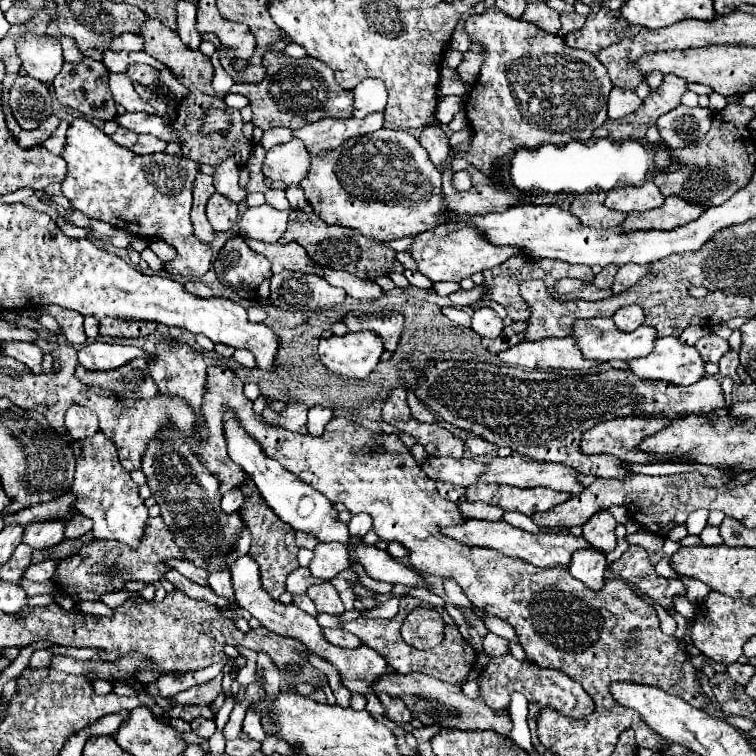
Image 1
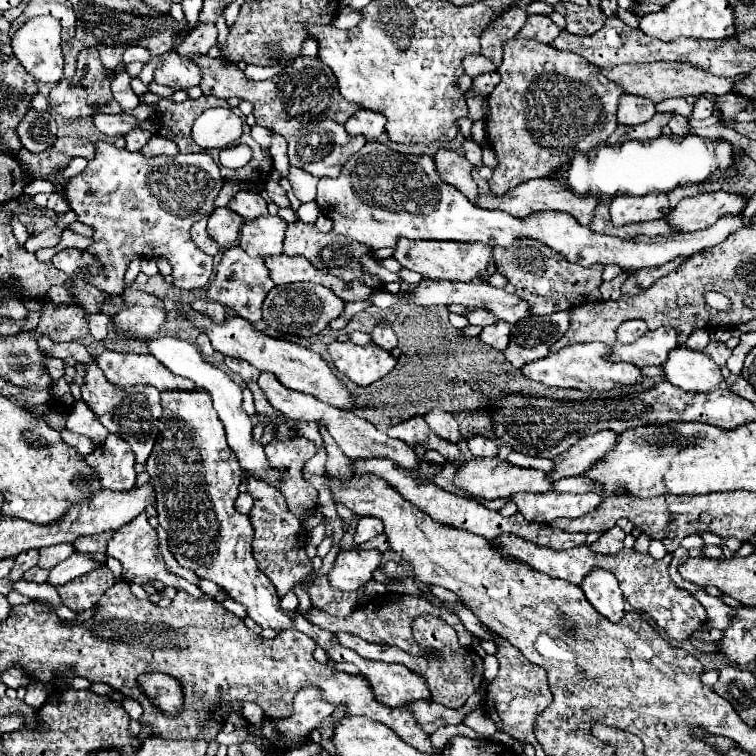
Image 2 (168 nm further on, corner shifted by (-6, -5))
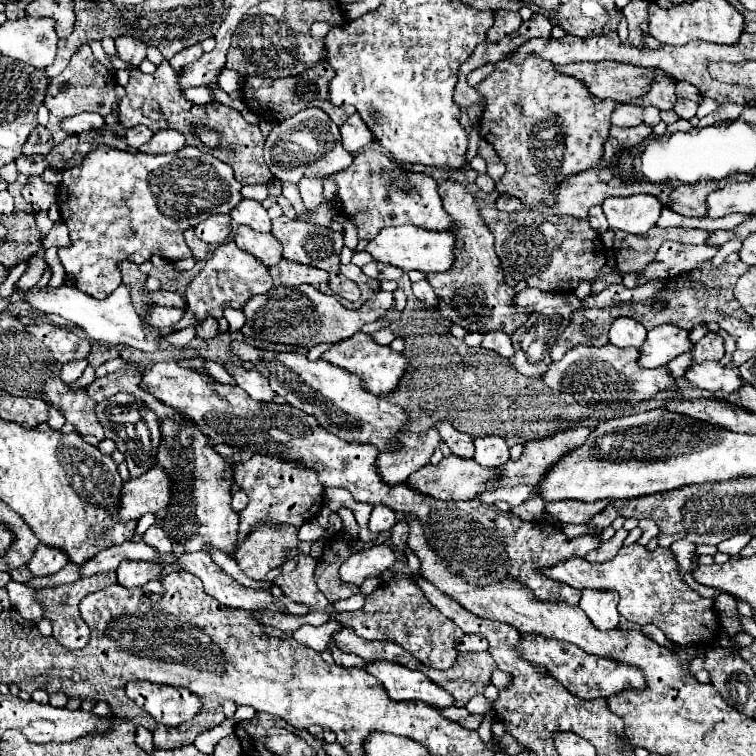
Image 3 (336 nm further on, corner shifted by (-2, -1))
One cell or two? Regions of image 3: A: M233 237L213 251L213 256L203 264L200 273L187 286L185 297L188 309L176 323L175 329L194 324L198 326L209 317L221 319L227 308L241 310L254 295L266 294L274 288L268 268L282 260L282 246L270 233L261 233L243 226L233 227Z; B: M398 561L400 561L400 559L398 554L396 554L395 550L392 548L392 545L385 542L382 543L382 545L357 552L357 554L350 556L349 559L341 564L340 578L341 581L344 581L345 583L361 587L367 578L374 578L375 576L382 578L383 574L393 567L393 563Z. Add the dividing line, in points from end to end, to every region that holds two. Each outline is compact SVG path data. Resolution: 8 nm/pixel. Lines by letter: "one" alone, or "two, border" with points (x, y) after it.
A: two, border (231, 238), (243, 250), (249, 252), (264, 266), (268, 267)
B: one

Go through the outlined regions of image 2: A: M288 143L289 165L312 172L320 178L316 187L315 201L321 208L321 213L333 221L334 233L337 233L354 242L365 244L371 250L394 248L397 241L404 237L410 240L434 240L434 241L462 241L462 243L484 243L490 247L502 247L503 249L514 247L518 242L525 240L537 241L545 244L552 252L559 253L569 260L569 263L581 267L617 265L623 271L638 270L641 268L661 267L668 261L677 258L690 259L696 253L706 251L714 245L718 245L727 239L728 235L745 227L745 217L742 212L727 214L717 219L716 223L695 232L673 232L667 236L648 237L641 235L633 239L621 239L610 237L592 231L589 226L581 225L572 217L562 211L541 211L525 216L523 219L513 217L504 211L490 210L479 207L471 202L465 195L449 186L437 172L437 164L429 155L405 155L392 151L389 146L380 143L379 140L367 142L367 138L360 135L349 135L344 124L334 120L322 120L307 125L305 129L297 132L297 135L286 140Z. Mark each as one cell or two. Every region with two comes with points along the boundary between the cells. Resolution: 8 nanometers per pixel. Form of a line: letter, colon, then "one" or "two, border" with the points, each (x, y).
A: two, border (366, 141), (341, 166), (337, 176), (323, 176), (320, 178)

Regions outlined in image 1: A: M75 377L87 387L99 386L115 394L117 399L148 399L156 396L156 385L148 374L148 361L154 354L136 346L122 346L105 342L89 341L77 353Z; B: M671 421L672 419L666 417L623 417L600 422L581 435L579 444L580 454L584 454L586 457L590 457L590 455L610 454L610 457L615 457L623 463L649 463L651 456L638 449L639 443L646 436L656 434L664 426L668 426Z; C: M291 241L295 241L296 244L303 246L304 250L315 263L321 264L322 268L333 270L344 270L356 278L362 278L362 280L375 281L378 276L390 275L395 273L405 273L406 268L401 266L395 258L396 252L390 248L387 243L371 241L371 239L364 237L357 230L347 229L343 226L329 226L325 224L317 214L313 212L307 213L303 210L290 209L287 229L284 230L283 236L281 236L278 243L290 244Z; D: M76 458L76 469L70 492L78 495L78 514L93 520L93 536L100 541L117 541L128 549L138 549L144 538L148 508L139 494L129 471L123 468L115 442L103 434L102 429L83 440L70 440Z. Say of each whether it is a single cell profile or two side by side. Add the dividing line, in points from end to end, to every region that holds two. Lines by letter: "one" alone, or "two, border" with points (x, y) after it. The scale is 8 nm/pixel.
A: two, border (147, 361), (142, 357), (136, 357), (127, 364), (107, 370), (87, 369), (78, 363)
B: one
C: one
D: one

